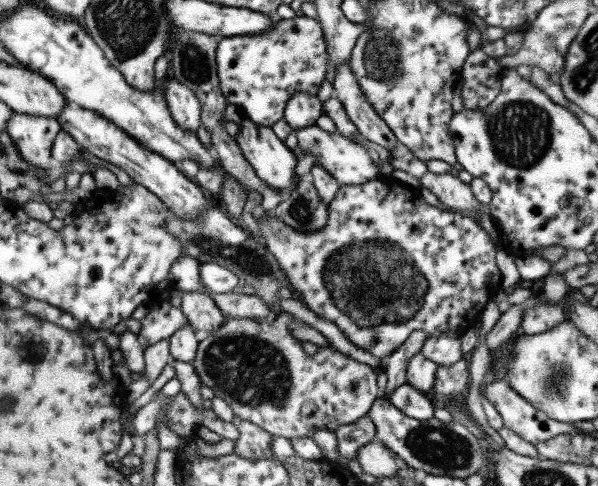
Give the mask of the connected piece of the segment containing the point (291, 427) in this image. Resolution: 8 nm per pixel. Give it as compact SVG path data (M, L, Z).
M227 317L226 321L215 332L212 332L203 341L198 342L196 357L191 364L198 372L199 378L204 386L209 386L217 398L223 398L227 404L233 409L235 415L243 420L248 420L257 426L263 428L264 431L269 431L272 436L282 436L287 439L311 437L317 429L327 429L334 432L336 428L344 424L351 424L358 418L368 414L370 406L375 402L376 398L383 395L377 387L377 370L365 363L358 362L343 355L337 349L330 346L321 346L317 354L305 354L299 341L291 334L289 328L287 330L279 330L273 321L265 318L231 318Z

